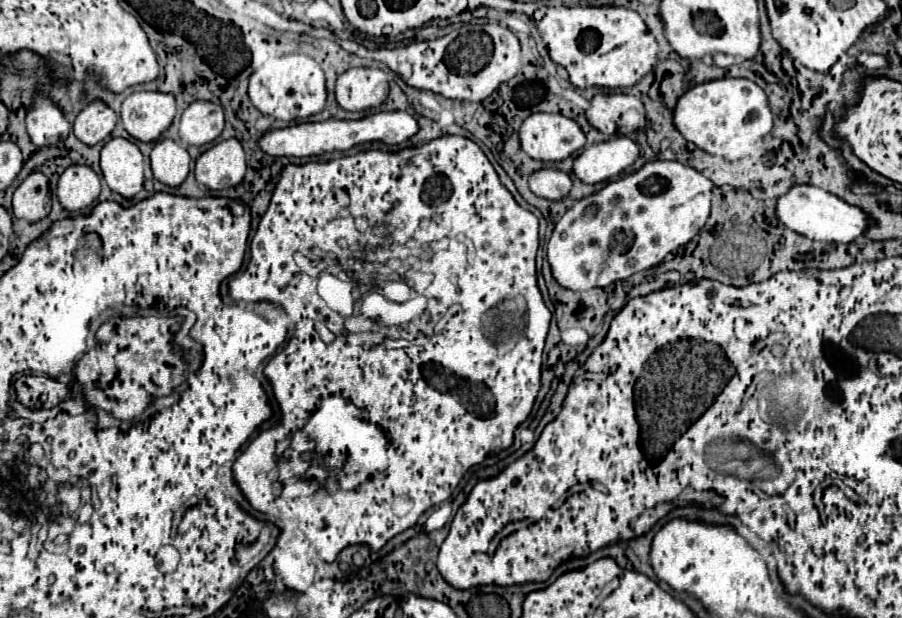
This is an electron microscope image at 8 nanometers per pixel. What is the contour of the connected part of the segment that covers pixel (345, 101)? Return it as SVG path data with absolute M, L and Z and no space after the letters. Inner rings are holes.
M351 68L335 84L337 104L357 112L377 108L389 94L389 78L379 68Z

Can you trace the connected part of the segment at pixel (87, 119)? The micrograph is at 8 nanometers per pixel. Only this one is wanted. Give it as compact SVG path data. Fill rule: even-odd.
M95 100L77 114L73 132L81 142L93 146L111 134L115 122L117 114L111 108L107 108L107 104L103 104L101 100Z

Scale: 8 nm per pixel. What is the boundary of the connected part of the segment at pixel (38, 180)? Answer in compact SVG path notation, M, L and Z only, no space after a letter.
M33 170L13 192L13 214L27 222L37 222L45 218L51 210L49 178Z

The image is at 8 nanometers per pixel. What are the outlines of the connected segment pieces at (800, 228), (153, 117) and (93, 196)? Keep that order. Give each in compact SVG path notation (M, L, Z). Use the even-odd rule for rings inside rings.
M795 184L775 202L775 216L791 230L811 240L829 240L829 242L853 242L863 236L863 230L869 226L869 218L863 210L845 204L835 194L829 194L811 184Z
M143 90L123 100L121 120L125 130L141 140L153 142L165 132L175 116L175 96L169 92Z
M73 164L59 176L57 198L69 212L77 212L95 204L99 192L101 182L91 166Z

